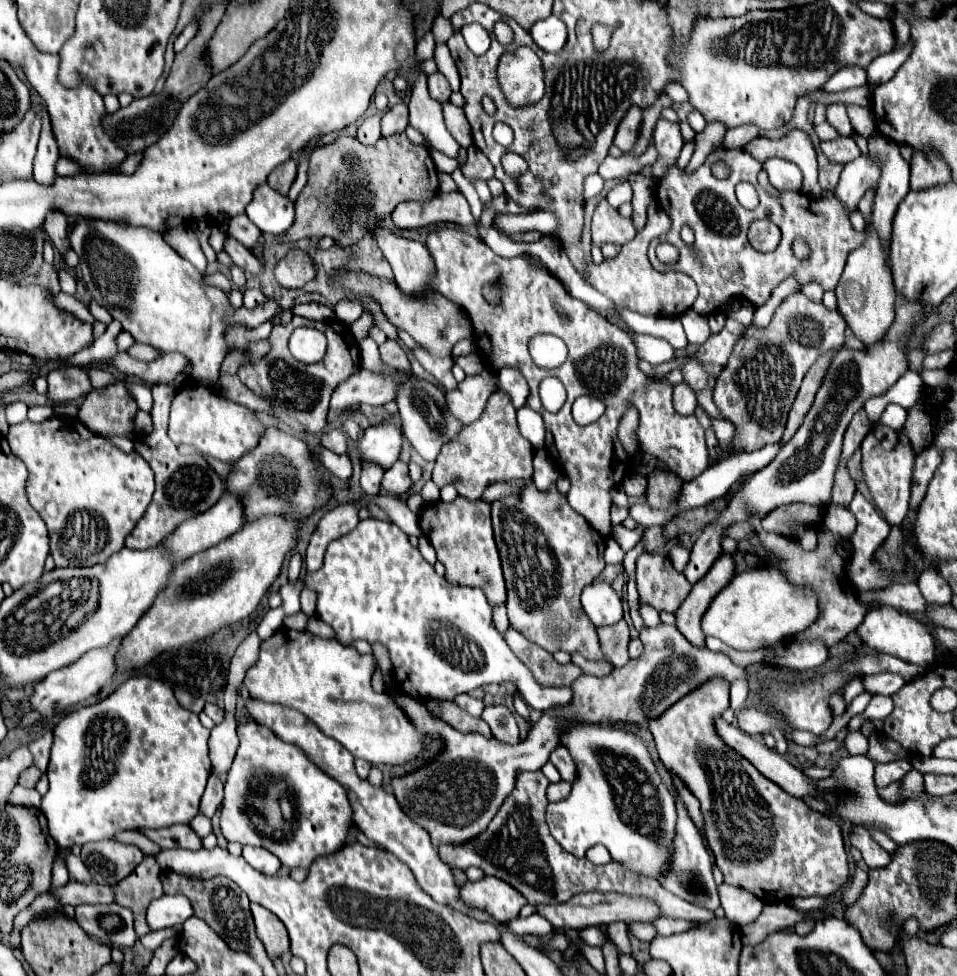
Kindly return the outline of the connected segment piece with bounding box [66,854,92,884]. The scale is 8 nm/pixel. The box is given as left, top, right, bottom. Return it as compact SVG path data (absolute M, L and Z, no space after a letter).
M68 854L66 866L68 866L70 878L74 878L74 880L78 880L78 882L84 882L84 884L92 882L92 876L90 876L88 868L84 868L84 864L82 864L82 860L80 860L78 856L74 856L74 854Z

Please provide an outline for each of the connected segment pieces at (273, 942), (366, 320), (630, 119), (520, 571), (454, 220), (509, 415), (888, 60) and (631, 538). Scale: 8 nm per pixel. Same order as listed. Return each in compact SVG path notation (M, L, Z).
M250 904L252 908L252 916L256 922L256 932L258 938L264 942L268 956L280 958L280 954L290 950L290 940L288 940L288 932L284 928L284 924L280 920L276 920L276 916L272 912L268 912L266 908L260 908L258 904Z
M364 312L356 322L350 324L350 330L352 330L354 338L360 342L360 340L368 338L368 332L370 332L372 326L374 326L374 316L370 312Z
M630 108L624 114L624 120L620 120L620 128L616 128L614 146L618 146L620 150L628 152L634 146L634 142L636 142L636 134L638 134L640 120L642 120L640 108Z
M528 480L528 482L522 486L520 494L516 494L516 496L512 494L512 496L506 496L506 498L500 498L500 500L494 500L494 502L492 502L492 524L494 524L494 538L496 538L496 546L498 546L498 552L500 552L502 570L504 570L506 588L508 588L508 604L506 604L506 608L508 608L510 626L516 628L520 634L528 636L528 640L540 644L544 650L552 652L552 654L558 652L558 650L564 650L564 652L568 652L568 654L580 652L580 654L582 654L584 658L588 658L588 660L594 660L594 662L598 662L598 660L610 662L610 660L606 660L604 652L600 652L600 640L598 640L596 628L592 628L592 624L590 624L590 620L588 620L588 616L586 616L586 612L584 612L584 608L582 608L582 604L580 604L580 592L582 592L582 588L588 586L588 584L604 570L604 564L606 564L606 562L604 562L604 558L602 558L602 552L604 552L604 546L606 546L606 538L600 536L600 532L596 532L596 530L584 520L584 516L580 516L580 514L568 504L566 496L562 496L562 494L558 492L556 484L552 484L552 488L550 488L548 492L540 492L540 490L534 486L532 480Z
M440 192L428 202L402 202L392 212L396 228L424 228L430 224L458 224L462 228L476 226L470 204L462 192Z
M496 390L490 398L488 404L482 412L482 416L464 426L464 432L460 432L460 436L456 436L456 440L450 440L448 444L444 444L444 448L440 450L438 458L436 458L436 466L434 466L434 474L432 480L442 488L444 484L452 484L456 486L456 490L460 492L460 496L466 496L468 500L478 500L484 492L484 488L492 482L500 482L500 480L514 480L514 478L524 478L528 480L532 476L532 456L534 456L534 448L528 440L524 440L518 432L516 426L516 418L514 418L516 410L508 398L508 394Z
M910 39L906 46L901 46L892 52L874 58L870 62L870 66L868 66L868 82L870 82L870 86L888 82L896 74L898 66L901 66L908 59L913 46L914 41Z
M618 524L618 526L616 526L616 536L618 536L618 544L622 546L622 550L634 548L636 542L642 538L642 532L644 532L642 526L638 526L638 528L634 528L634 530L626 530L624 526Z

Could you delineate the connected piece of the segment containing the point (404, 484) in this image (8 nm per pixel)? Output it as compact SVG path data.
M396 460L396 464L384 472L382 488L392 496L400 496L400 494L408 492L410 486L412 486L412 482L408 476L408 464L402 460Z

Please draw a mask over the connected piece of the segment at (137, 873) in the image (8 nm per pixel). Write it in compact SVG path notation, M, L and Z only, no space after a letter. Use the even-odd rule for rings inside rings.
M144 856L144 860L136 866L136 870L116 884L116 902L124 908L130 908L134 918L134 928L140 938L150 930L146 924L146 908L154 898L160 898L162 882L160 882L160 864L156 864L154 856Z

